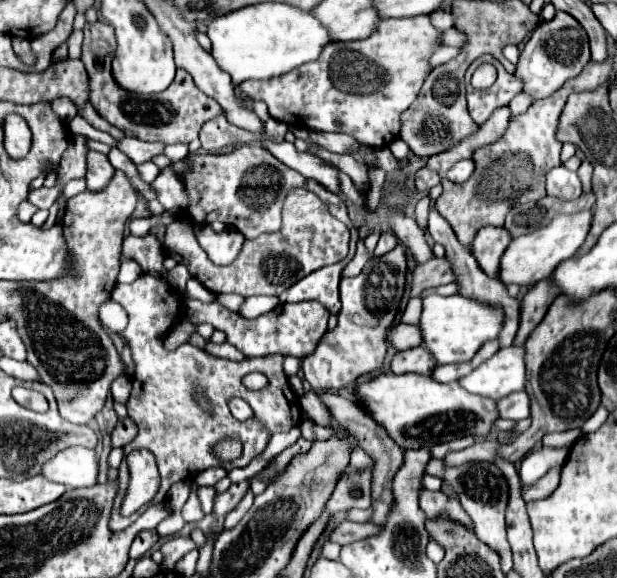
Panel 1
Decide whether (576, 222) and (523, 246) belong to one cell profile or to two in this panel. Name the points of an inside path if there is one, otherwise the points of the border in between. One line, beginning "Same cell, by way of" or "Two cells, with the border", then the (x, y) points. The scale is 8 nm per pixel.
Same cell, by way of (549, 238)

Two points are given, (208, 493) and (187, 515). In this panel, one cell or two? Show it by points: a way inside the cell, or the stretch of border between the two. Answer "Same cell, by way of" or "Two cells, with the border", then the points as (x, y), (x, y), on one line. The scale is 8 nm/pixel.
Two cells, with the border (199, 487), (197, 488), (196, 493), (198, 499), (200, 500), (202, 511), (205, 515)

